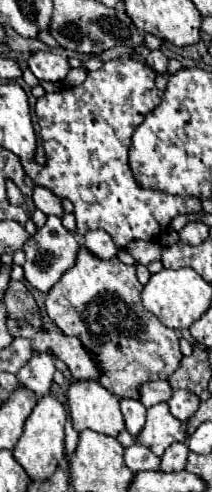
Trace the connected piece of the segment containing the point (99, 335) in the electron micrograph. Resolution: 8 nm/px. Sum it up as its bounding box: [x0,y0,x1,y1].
[45,248,183,398]

